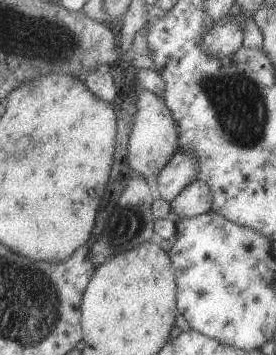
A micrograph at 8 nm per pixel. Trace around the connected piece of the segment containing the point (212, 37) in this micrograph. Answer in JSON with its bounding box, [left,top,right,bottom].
[203,18,243,56]

